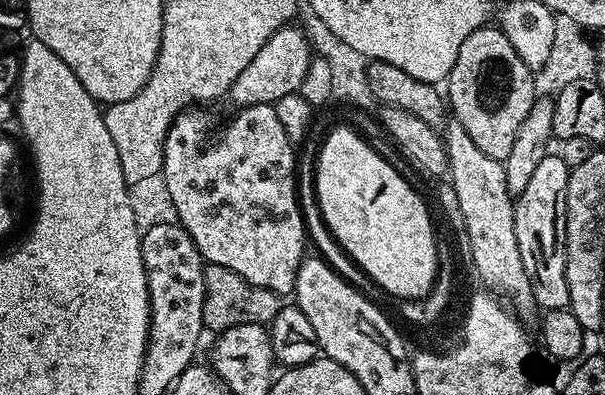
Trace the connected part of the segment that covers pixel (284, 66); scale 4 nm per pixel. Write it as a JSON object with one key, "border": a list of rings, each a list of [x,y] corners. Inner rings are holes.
{"border":[[[295,24],[282,26],[265,44],[261,44],[261,52],[249,60],[249,65],[241,71],[241,76],[233,80],[229,91],[229,99],[235,108],[244,106],[256,106],[265,104],[270,106],[281,100],[283,96],[289,96],[302,91],[303,81],[309,72],[313,61],[311,46],[307,38],[295,27]]]}

